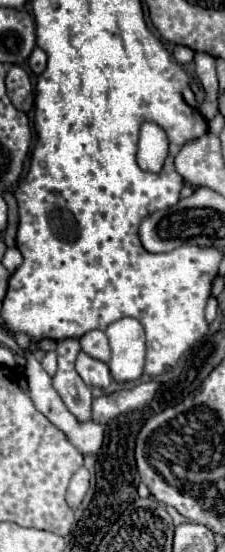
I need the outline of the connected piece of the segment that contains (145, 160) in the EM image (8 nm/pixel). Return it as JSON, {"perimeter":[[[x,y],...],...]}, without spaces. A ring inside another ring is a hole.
{"perimeter":[[[143,124],[139,136],[137,162],[149,172],[159,172],[169,154],[169,138],[157,124]]]}

